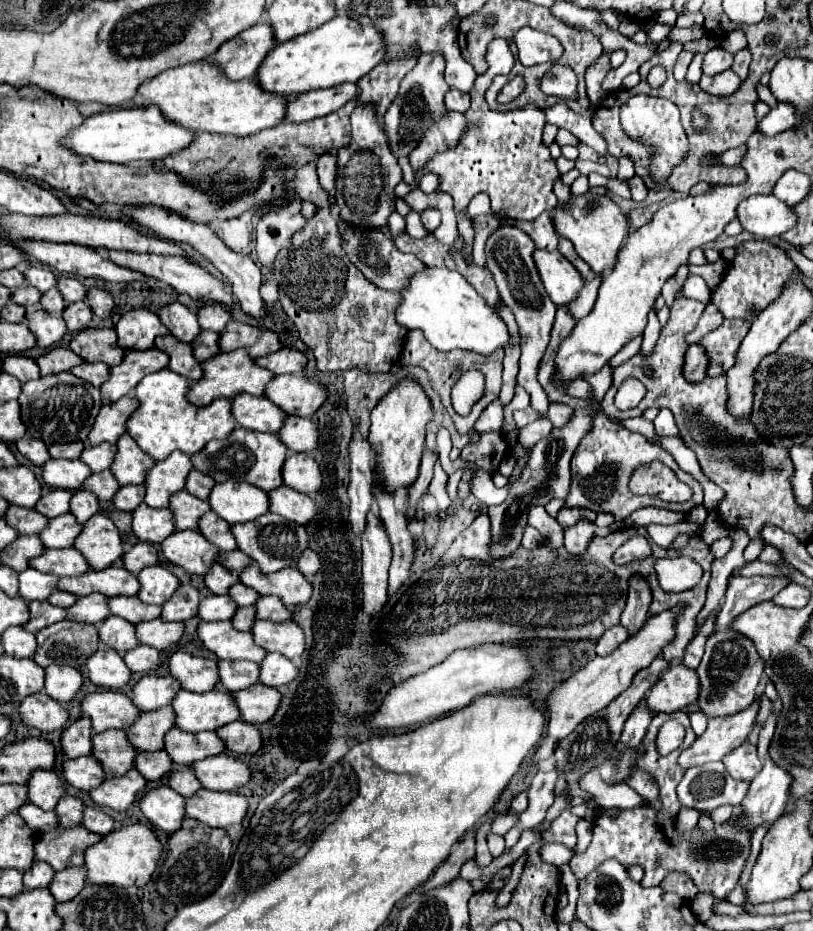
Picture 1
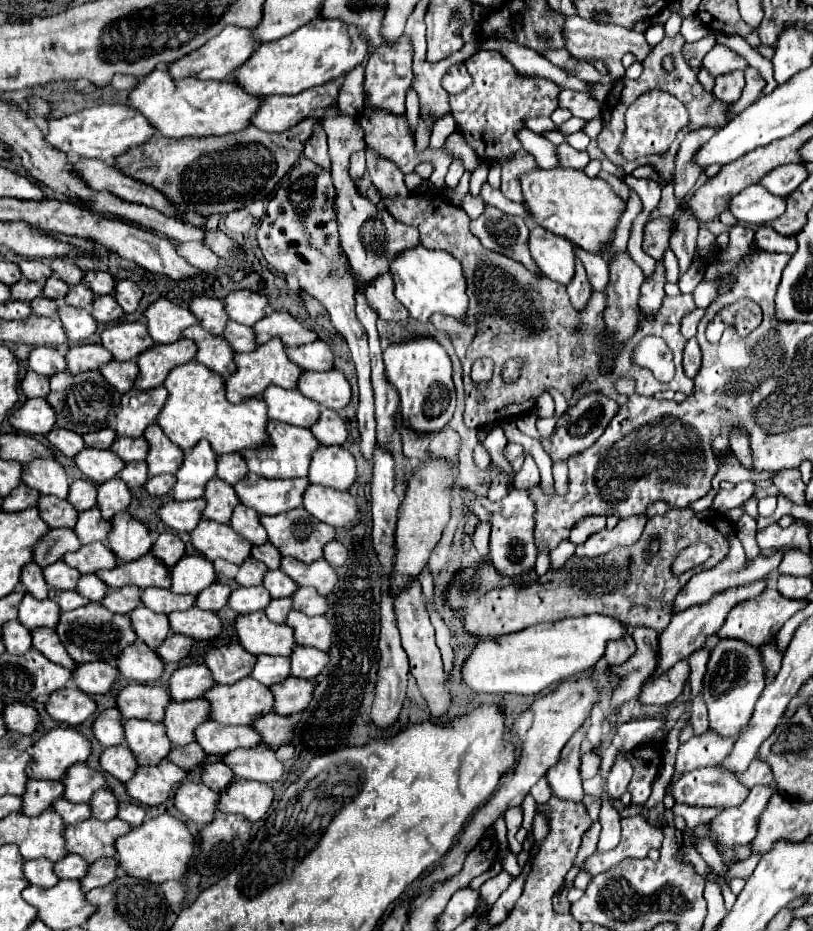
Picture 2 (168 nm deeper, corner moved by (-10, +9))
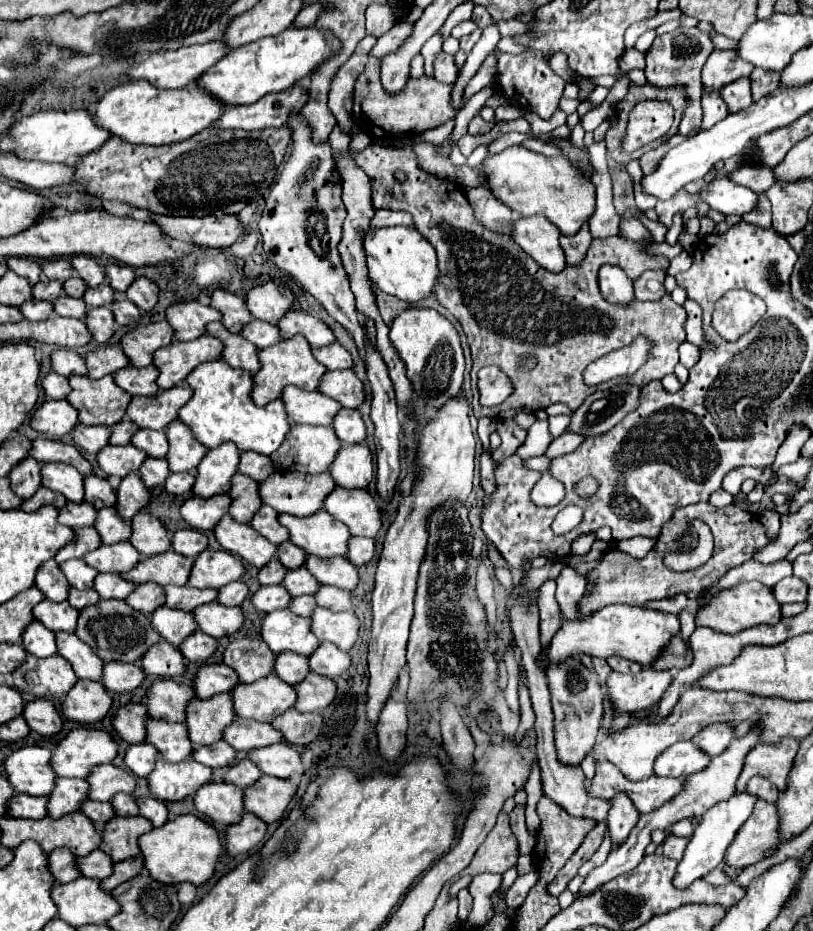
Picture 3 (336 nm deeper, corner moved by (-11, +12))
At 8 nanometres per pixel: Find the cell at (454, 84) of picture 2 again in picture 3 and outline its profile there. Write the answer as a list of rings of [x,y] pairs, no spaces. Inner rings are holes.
[[[439,53],[435,63],[435,79],[441,81],[441,83],[447,83],[447,85],[453,85],[455,79],[457,79],[457,65],[455,65],[455,57],[453,55],[447,55],[447,53]]]

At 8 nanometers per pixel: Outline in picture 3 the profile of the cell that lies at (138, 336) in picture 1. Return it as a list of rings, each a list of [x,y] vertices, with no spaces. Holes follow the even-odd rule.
[[[181,301],[181,303],[173,303],[167,307],[167,323],[173,329],[175,341],[197,339],[199,335],[205,333],[205,323],[209,323],[209,321],[221,321],[221,315],[215,309],[211,309],[209,305],[201,305],[197,301]]]

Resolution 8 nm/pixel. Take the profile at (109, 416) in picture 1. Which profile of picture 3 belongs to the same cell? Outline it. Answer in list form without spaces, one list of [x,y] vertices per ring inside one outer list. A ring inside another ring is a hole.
[[[177,385],[159,391],[153,397],[133,397],[127,407],[127,417],[139,429],[165,429],[167,423],[177,419],[179,407],[191,399],[191,389]]]

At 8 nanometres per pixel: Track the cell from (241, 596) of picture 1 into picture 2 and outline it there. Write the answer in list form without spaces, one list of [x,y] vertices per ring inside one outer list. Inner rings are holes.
[[[268,570],[264,578],[264,588],[268,588],[272,598],[286,598],[294,594],[294,590],[298,590],[298,584],[286,574],[282,574],[282,570]]]

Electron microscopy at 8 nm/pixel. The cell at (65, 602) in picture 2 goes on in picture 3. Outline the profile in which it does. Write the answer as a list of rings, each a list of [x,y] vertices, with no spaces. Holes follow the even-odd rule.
[[[69,589],[69,597],[67,597],[69,605],[75,607],[75,609],[83,609],[91,603],[97,603],[99,601],[99,595],[93,591],[93,589],[85,589],[85,591],[79,591],[79,589]]]

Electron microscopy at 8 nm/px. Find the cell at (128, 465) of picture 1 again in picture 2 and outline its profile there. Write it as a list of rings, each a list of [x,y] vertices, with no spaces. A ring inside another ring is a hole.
[[[150,424],[144,432],[146,440],[150,442],[150,452],[148,452],[148,472],[150,476],[154,474],[176,474],[178,466],[182,466],[184,452],[166,438],[162,428],[158,424]]]

